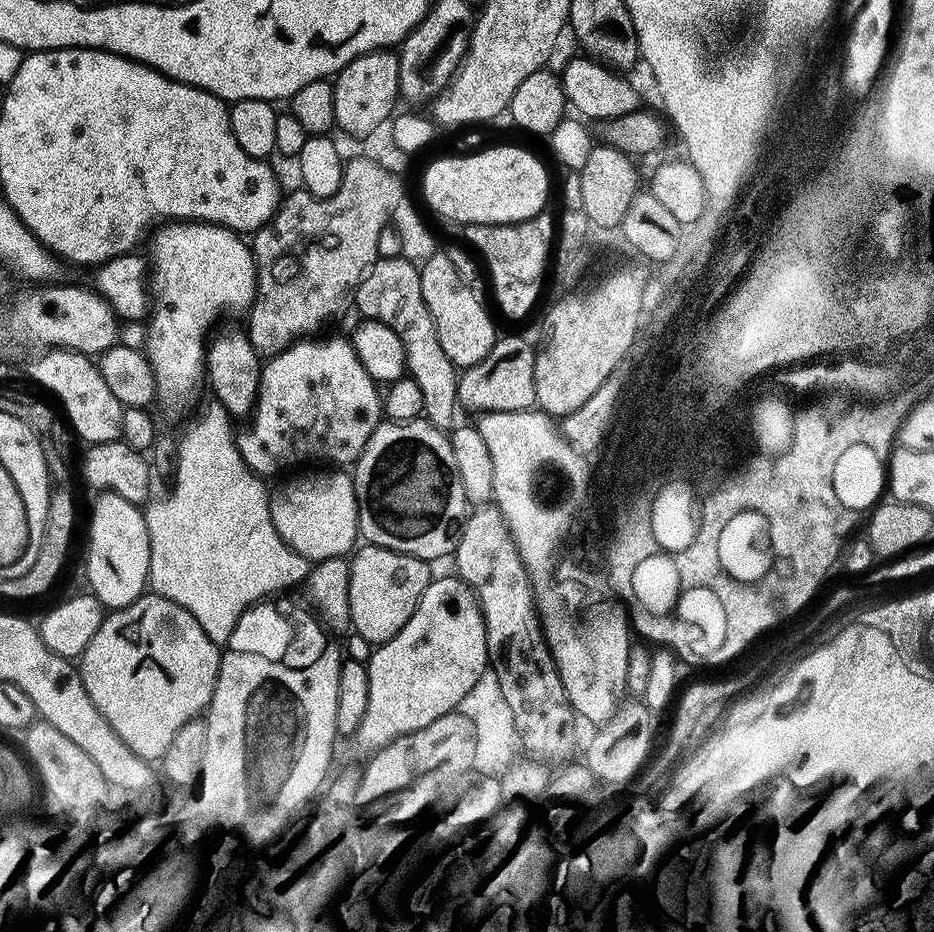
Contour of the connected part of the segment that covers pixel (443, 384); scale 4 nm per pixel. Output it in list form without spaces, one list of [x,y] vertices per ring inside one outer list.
[[[401,254],[378,260],[355,281],[354,297],[360,307],[357,309],[363,315],[373,316],[379,324],[385,324],[395,333],[406,354],[405,373],[421,384],[424,416],[438,427],[449,429],[456,420],[454,393],[457,365],[452,363],[446,350],[442,350],[430,310],[426,310],[426,302],[422,302],[422,294],[418,290],[418,266]]]

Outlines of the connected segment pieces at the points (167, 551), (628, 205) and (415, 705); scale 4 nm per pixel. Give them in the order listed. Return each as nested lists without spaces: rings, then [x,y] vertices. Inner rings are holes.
[[[216,400],[207,408],[206,418],[203,424],[196,431],[189,433],[188,436],[181,439],[177,448],[177,458],[175,460],[174,476],[170,484],[172,492],[167,497],[163,495],[151,499],[147,510],[142,514],[145,523],[146,542],[148,545],[148,582],[151,589],[165,595],[173,601],[188,609],[198,620],[204,632],[209,633],[214,642],[222,646],[227,646],[236,631],[238,620],[243,612],[254,603],[264,599],[276,600],[283,597],[291,589],[294,578],[306,567],[305,561],[299,560],[298,557],[284,545],[283,541],[278,538],[274,526],[270,522],[268,513],[268,497],[266,495],[266,480],[263,475],[255,472],[254,468],[244,460],[242,454],[237,448],[237,437],[234,435],[234,428],[227,424],[222,406]]]
[[[600,146],[593,151],[587,167],[583,169],[586,210],[593,221],[600,224],[623,225],[626,214],[638,201],[650,192],[650,168],[634,153],[609,146]]]
[[[457,574],[437,584],[435,581],[424,595],[416,616],[408,623],[403,634],[393,644],[387,645],[384,654],[380,660],[380,673],[374,676],[374,700],[380,703],[380,712],[386,719],[398,720],[394,722],[419,722],[453,711],[460,700],[474,688],[491,662],[485,622],[476,591]]]

